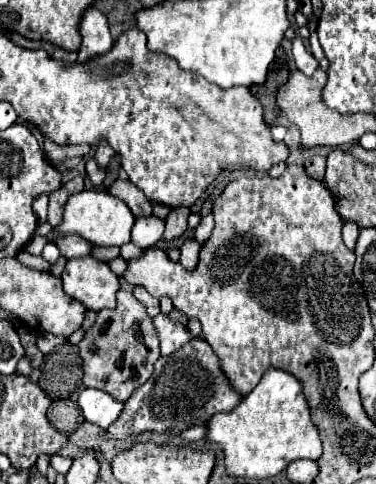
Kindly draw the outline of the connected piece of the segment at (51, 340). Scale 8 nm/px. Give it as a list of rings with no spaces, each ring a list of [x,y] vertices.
[[[39,335],[37,339],[37,347],[43,351],[43,355],[49,355],[53,351],[53,347],[65,343],[67,339],[65,337],[59,337],[59,335]]]

